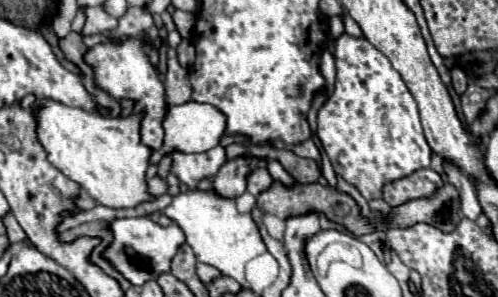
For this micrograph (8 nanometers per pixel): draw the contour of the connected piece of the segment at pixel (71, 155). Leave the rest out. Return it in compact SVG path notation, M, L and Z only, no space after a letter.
M39 99L37 111L37 135L47 151L47 159L67 177L83 187L97 203L113 209L137 207L151 201L147 189L145 171L149 167L151 149L141 143L139 123L143 113L131 117L101 117L83 109L67 107L51 99Z

